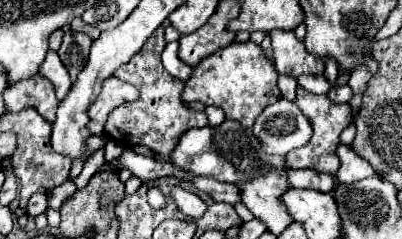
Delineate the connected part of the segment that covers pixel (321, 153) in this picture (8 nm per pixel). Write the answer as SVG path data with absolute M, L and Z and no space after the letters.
M298 86L296 90L296 106L310 118L312 126L314 126L314 134L310 138L310 142L302 148L296 148L292 152L286 154L286 162L290 168L310 168L316 172L328 172L328 174L336 174L340 168L340 160L338 160L338 146L340 146L340 132L344 130L344 126L350 124L350 116L352 116L352 108L350 104L336 104L332 102L328 96L316 96L304 88Z

